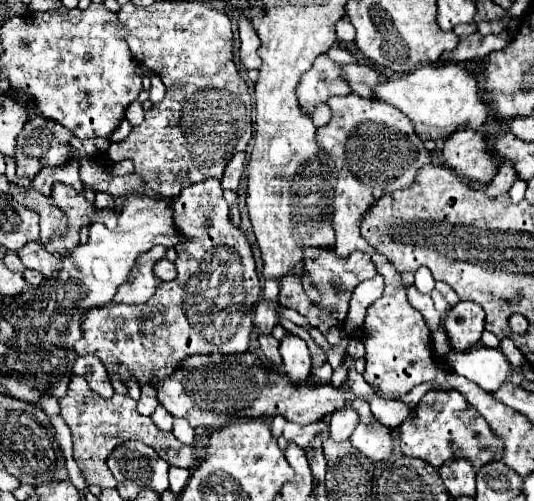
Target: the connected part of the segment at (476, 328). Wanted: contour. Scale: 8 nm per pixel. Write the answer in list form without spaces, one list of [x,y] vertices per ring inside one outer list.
[[[463,300],[457,306],[453,306],[443,320],[451,350],[465,352],[473,348],[481,340],[483,318],[485,312],[481,310],[481,306],[475,306],[469,300]]]

